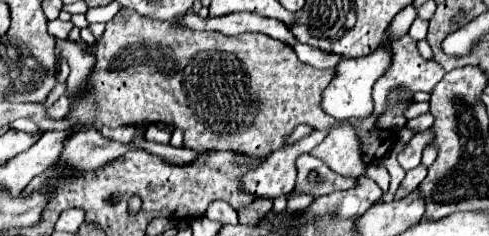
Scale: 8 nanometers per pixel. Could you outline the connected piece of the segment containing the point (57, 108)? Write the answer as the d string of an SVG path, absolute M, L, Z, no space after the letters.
M55 102L51 108L49 108L49 118L51 120L63 120L65 116L69 114L69 102Z

